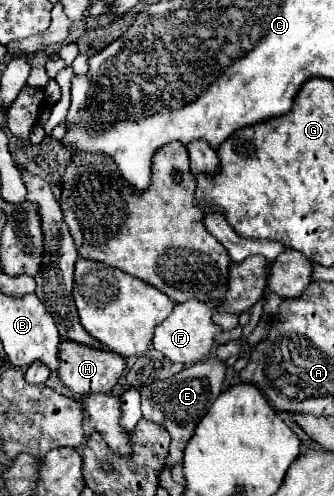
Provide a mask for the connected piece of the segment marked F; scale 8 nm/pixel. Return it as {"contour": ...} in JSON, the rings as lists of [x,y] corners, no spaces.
{"contour":[[[186,300],[182,304],[176,304],[172,314],[160,322],[154,330],[154,348],[168,356],[172,362],[180,362],[184,366],[196,364],[196,360],[206,360],[210,352],[214,350],[214,338],[222,332],[218,324],[212,322],[214,304],[200,302],[200,300]]]}

